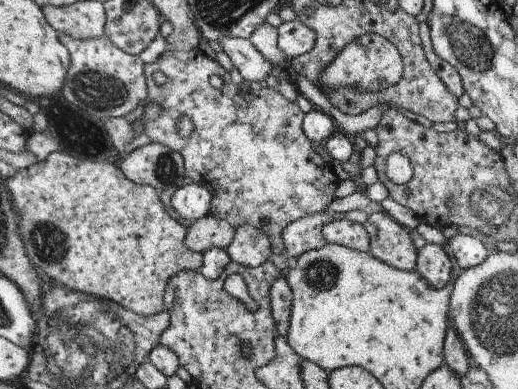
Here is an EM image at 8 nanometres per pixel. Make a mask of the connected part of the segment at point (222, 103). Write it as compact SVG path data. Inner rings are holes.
M198 48L187 52L165 49L154 63L144 65L144 75L148 91L146 101L137 105L123 118L107 118L105 123L111 135L111 143L122 158L149 143L161 143L177 151L183 156L184 173L188 182L201 185L211 193L210 214L227 221L233 228L247 224L263 231L269 237L273 254L286 254L281 234L287 225L304 216L327 211L327 207L336 199L338 176L313 150L312 142L305 136L302 127L305 113L296 102L288 101L277 90L272 90L265 93L265 99L257 97L251 99L251 103L247 103L245 107L239 105L239 101L233 99L233 83L229 73L215 59L208 57ZM159 71L167 77L167 81L161 86L153 80L153 74ZM212 75L219 75L223 79L221 89L215 89L211 85L209 79ZM149 103L157 103L161 113L154 120L142 120ZM181 117L189 117L193 123L193 133L187 139L181 137L177 131L177 121ZM134 121L140 121L143 131L134 131L132 128Z

